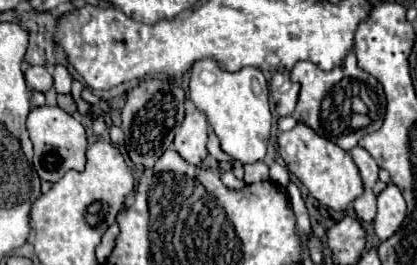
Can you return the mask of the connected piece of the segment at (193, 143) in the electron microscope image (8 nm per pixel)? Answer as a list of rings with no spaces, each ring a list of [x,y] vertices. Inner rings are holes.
[[[194,110],[186,114],[178,134],[174,138],[176,152],[190,164],[200,164],[206,156],[206,142],[208,142],[208,118],[202,110]]]

